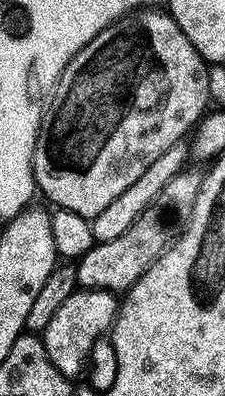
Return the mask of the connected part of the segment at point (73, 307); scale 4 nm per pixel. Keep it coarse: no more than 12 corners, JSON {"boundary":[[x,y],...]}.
{"boundary":[[76,289],[43,341],[62,376],[76,380],[119,302]]}

